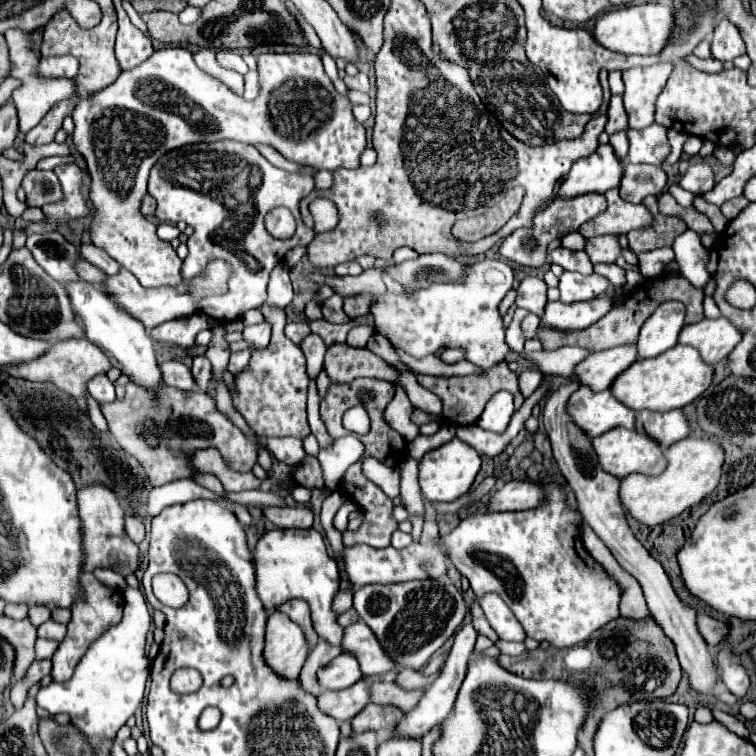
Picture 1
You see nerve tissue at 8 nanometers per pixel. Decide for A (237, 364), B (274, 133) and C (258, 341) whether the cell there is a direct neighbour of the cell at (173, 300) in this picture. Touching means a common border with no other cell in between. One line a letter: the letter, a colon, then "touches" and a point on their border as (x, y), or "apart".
A: apart
B: touches (148, 287)
C: apart

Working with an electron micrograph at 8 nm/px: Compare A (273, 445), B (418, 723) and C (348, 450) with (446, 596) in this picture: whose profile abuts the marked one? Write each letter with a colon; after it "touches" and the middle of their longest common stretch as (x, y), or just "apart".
A: apart
B: touches (455, 633)
C: apart

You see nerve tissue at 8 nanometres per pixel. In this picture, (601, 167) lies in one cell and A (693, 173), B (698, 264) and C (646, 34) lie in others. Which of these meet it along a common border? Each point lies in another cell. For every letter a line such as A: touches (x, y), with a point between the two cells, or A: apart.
A: apart
B: apart
C: apart

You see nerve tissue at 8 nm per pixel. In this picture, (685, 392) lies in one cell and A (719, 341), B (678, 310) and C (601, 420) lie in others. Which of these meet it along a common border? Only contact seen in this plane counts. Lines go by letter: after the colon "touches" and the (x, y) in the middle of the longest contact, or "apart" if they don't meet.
A: touches (699, 352)
B: touches (659, 353)
C: touches (622, 401)

